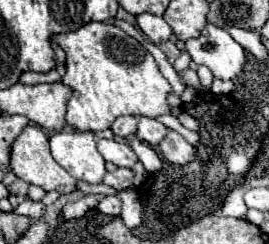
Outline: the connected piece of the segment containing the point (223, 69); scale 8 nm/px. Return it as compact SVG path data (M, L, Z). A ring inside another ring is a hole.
M207 25L197 39L185 43L191 59L207 65L217 79L235 79L245 67L245 49L221 27Z

